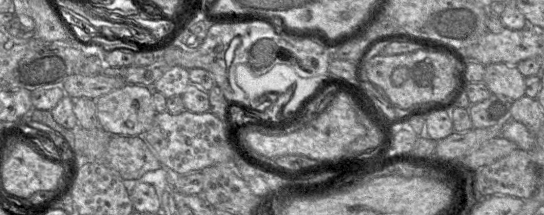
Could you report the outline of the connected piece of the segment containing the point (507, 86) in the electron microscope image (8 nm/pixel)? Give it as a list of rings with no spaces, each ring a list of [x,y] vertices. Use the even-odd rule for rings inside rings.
[[[492,63],[485,65],[483,82],[491,94],[517,100],[525,95],[525,77],[516,65]]]

